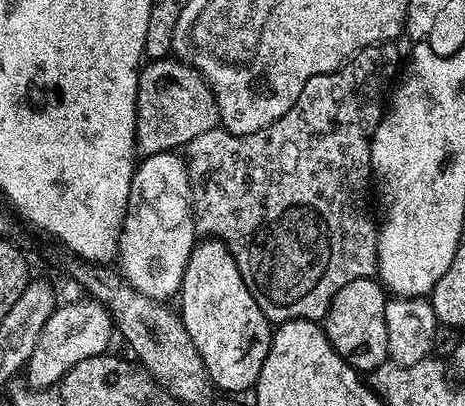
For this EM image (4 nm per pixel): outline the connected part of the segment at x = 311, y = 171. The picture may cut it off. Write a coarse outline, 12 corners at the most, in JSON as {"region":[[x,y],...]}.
{"region":[[393,41],[184,154],[199,235],[271,323],[378,273]]}

